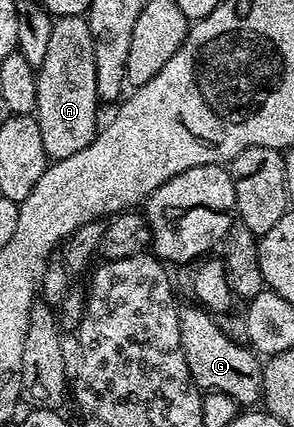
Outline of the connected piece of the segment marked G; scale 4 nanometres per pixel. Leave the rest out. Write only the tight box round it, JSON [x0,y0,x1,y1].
[179,306,263,405]

